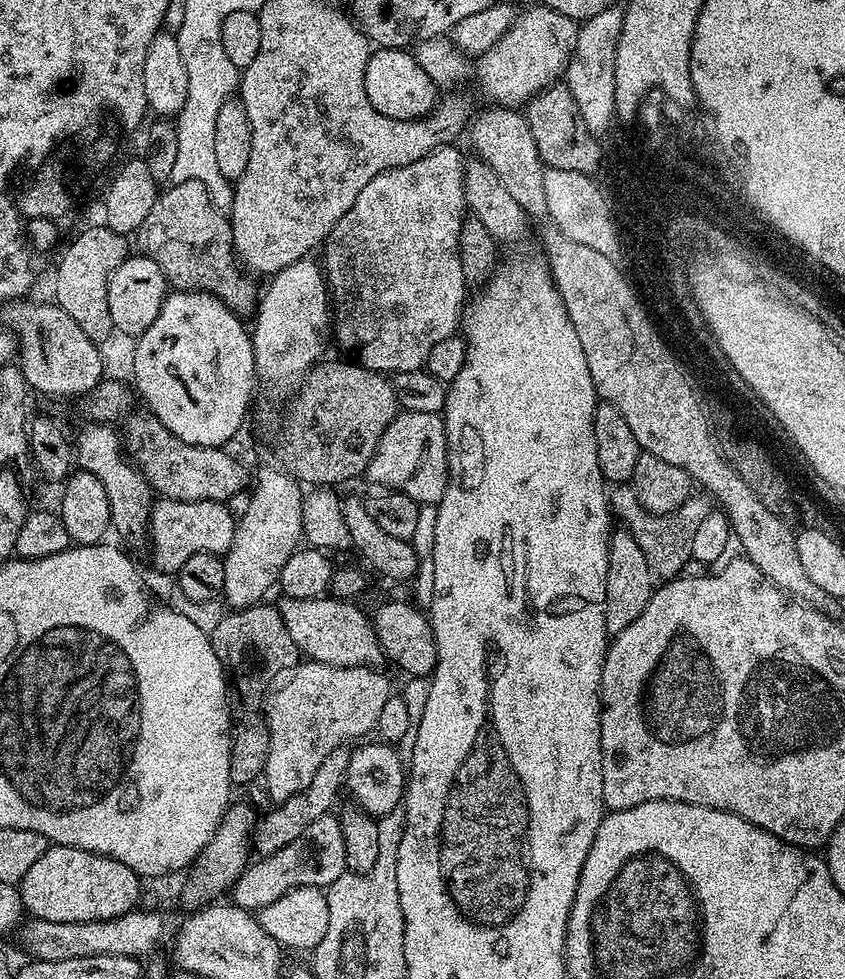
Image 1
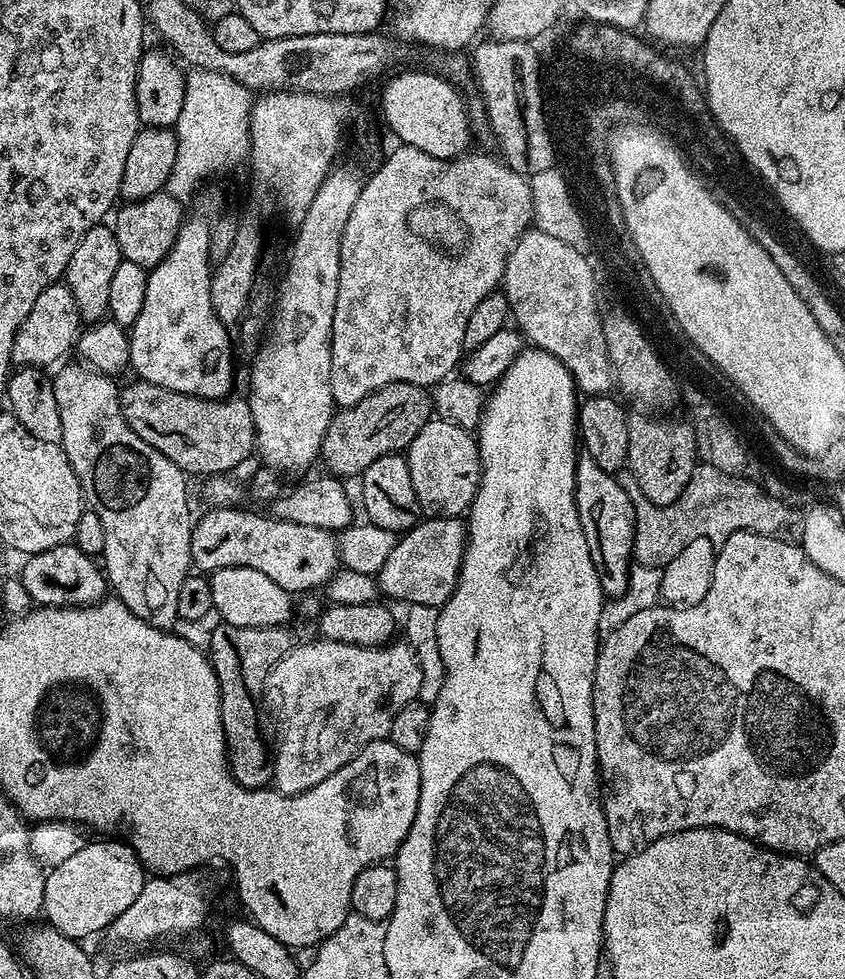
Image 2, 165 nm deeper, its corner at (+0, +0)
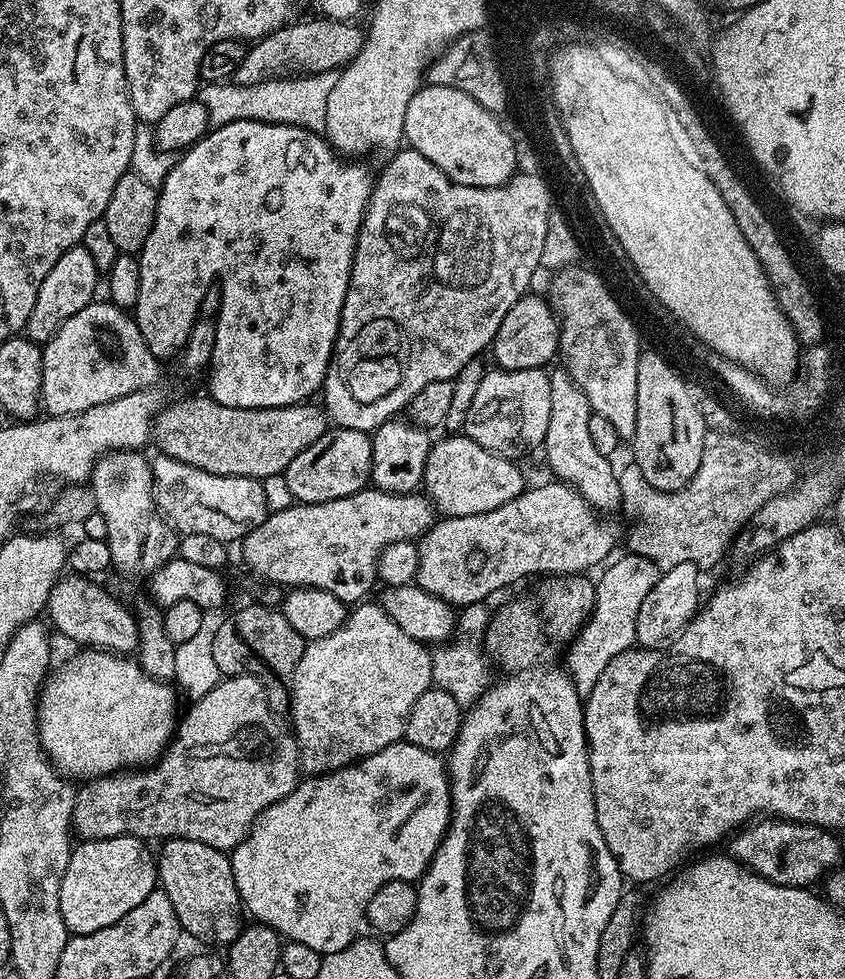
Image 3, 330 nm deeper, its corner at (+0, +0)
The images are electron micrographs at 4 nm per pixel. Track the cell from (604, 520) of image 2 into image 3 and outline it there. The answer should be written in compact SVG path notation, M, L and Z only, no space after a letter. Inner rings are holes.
M556 367L550 372L550 422L546 425L542 453L548 459L548 468L556 475L553 477L557 481L571 484L597 512L612 514L615 508L621 507L622 490L617 469L612 469L613 461L609 457L598 454L590 438L590 418L594 413L586 394L563 367Z

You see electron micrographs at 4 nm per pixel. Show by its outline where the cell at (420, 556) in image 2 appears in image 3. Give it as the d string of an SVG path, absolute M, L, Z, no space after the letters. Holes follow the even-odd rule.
M551 483L540 484L537 488L529 487L518 498L506 502L506 506L498 506L498 510L486 510L486 514L437 519L418 541L415 584L448 604L459 606L480 604L487 596L492 596L527 576L579 576L591 573L591 568L599 569L617 551L616 543L619 540L621 543L622 528L620 532L612 518L605 518L591 508L586 498L582 498L582 494L571 484Z

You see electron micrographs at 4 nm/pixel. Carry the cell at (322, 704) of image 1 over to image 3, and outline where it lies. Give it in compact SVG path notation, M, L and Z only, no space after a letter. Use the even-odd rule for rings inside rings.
M357 603L349 611L342 627L334 630L332 634L326 634L326 638L307 641L302 658L298 658L298 666L290 673L290 681L292 680L292 724L290 720L290 728L300 751L300 767L308 776L323 776L326 772L336 772L339 768L355 764L357 760L365 760L367 756L378 754L378 750L386 750L386 746L401 743L404 740L406 718L410 718L410 710L414 702L422 698L427 688L433 687L431 651L419 640L410 638L410 634L406 634L406 630L402 630L402 626L398 626L398 622L394 622L394 618L390 618L390 614L386 614L386 610L379 603L368 603Z

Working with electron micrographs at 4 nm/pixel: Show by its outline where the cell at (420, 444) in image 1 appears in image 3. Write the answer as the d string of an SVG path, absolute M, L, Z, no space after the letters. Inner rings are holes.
M448 434L445 440L437 439L426 458L423 495L432 502L433 509L441 517L486 514L486 510L498 510L526 491L520 464L502 458L474 442L463 434Z

